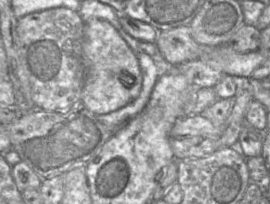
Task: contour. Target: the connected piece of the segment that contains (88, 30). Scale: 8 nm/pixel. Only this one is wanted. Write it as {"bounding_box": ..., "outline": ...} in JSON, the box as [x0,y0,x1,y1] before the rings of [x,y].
{"bounding_box":[81,18,142,115],"outline":[[[92,18],[84,23],[82,62],[85,84],[81,103],[94,115],[107,114],[135,100],[142,87],[142,73],[138,60],[116,28],[108,21]]]}

